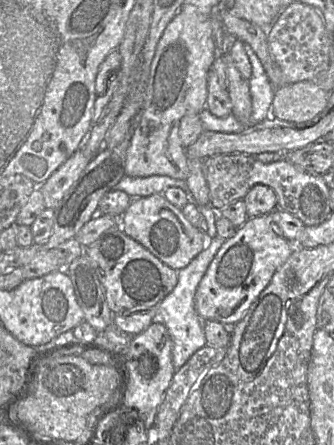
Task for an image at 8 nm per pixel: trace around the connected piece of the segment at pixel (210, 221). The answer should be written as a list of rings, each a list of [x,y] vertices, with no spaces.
[[[210,205],[199,206],[199,211],[201,217],[198,229],[205,235],[205,239],[208,240],[206,247],[186,267],[177,270],[178,281],[175,288],[156,307],[157,320],[165,325],[172,340],[172,363],[175,372],[196,351],[207,345],[203,321],[195,308],[195,295],[211,261],[225,241],[225,239],[217,236],[216,220],[219,217],[218,212]]]

